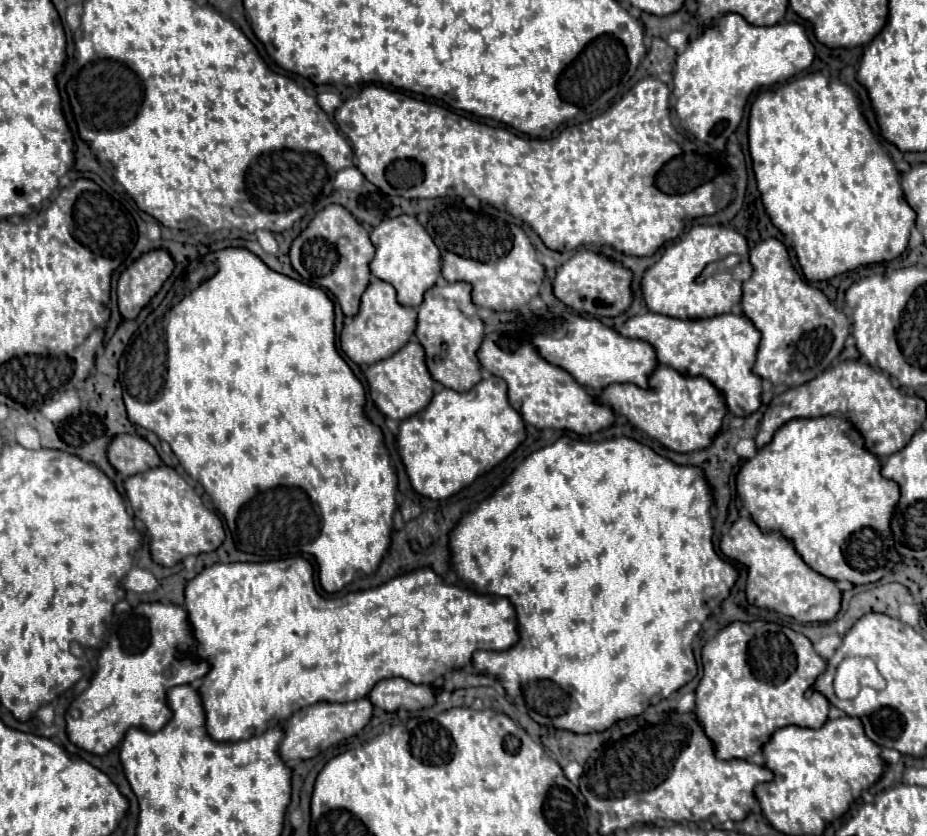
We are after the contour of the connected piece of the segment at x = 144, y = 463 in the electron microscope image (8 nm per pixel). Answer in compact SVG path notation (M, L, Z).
M117 435L107 447L107 459L117 473L129 477L159 467L161 459L151 443L137 435Z

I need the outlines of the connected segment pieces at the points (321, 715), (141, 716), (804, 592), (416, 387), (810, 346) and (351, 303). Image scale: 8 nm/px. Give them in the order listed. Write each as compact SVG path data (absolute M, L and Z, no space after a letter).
M367 699L351 701L351 703L319 703L299 709L283 727L283 741L279 745L279 757L289 763L295 759L313 759L327 747L359 733L371 719L373 705Z
M141 603L117 619L105 635L107 645L97 657L97 671L89 687L73 699L65 713L69 741L87 753L105 755L121 743L129 727L147 733L159 731L171 719L165 703L167 689L191 685L209 671L205 661L193 663L191 659L177 659L177 649L189 639L187 633L191 633L191 629L185 609L171 603Z
M741 517L727 533L723 533L719 549L725 557L747 565L747 603L777 611L803 623L829 621L837 615L841 607L841 591L831 579L807 567L797 555L795 547L779 533L761 533L761 529L749 517Z
M417 341L405 343L395 355L373 363L365 371L365 379L369 383L369 395L373 405L389 419L407 419L415 413L419 413L433 397L433 379L425 365L425 353L423 347Z
M767 239L749 253L753 275L743 283L743 315L759 329L761 343L753 371L771 381L793 389L823 373L841 353L849 335L849 321L815 287L807 285L793 269L785 245Z
M327 205L317 211L309 225L295 237L289 249L289 259L291 267L305 283L329 289L337 297L343 315L353 317L359 311L361 293L371 279L369 261L373 253L375 249L369 241L369 233L355 221L355 217L341 205Z

